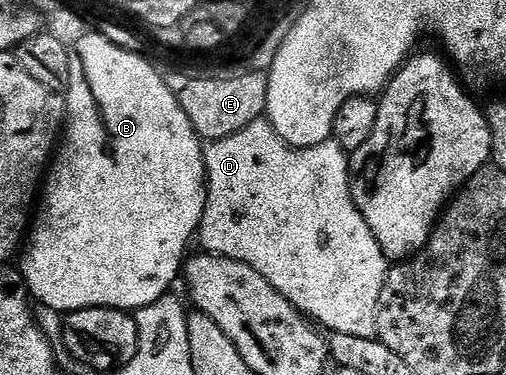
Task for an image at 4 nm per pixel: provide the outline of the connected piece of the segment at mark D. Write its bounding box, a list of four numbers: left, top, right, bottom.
[199,118,391,338]

